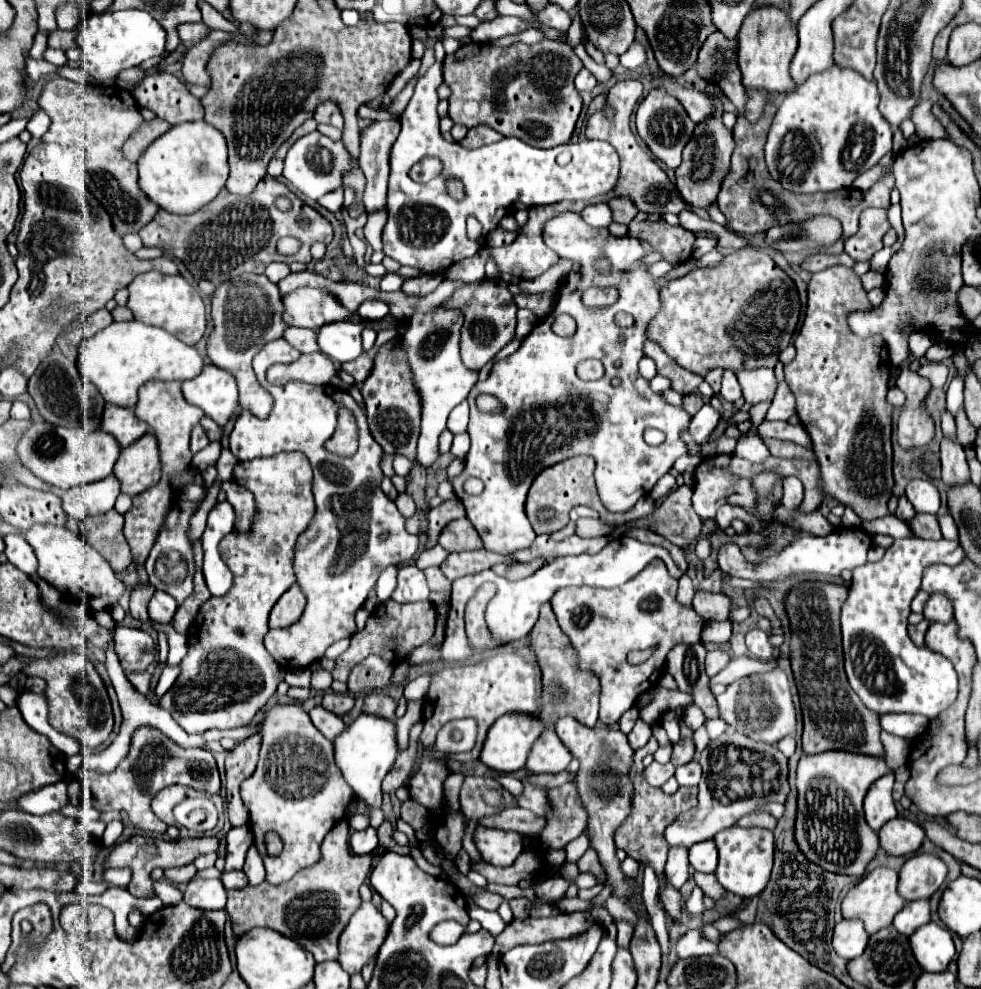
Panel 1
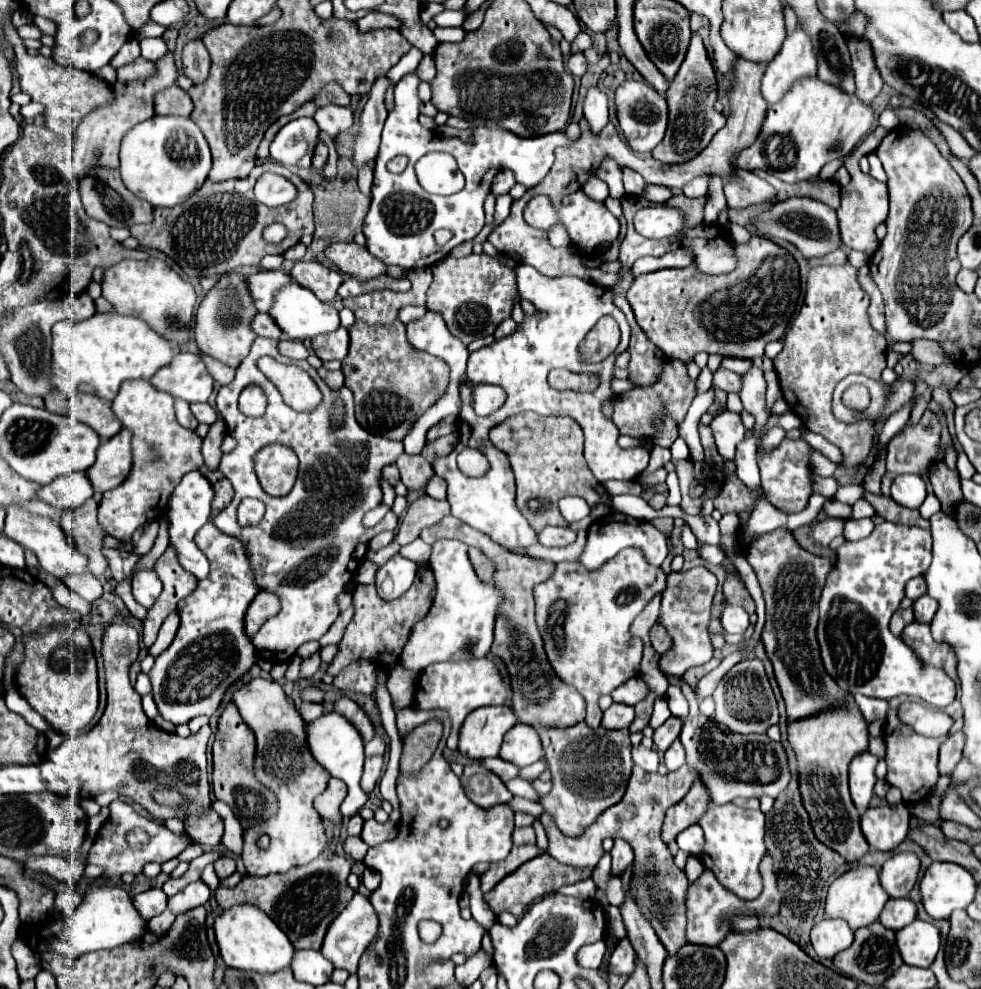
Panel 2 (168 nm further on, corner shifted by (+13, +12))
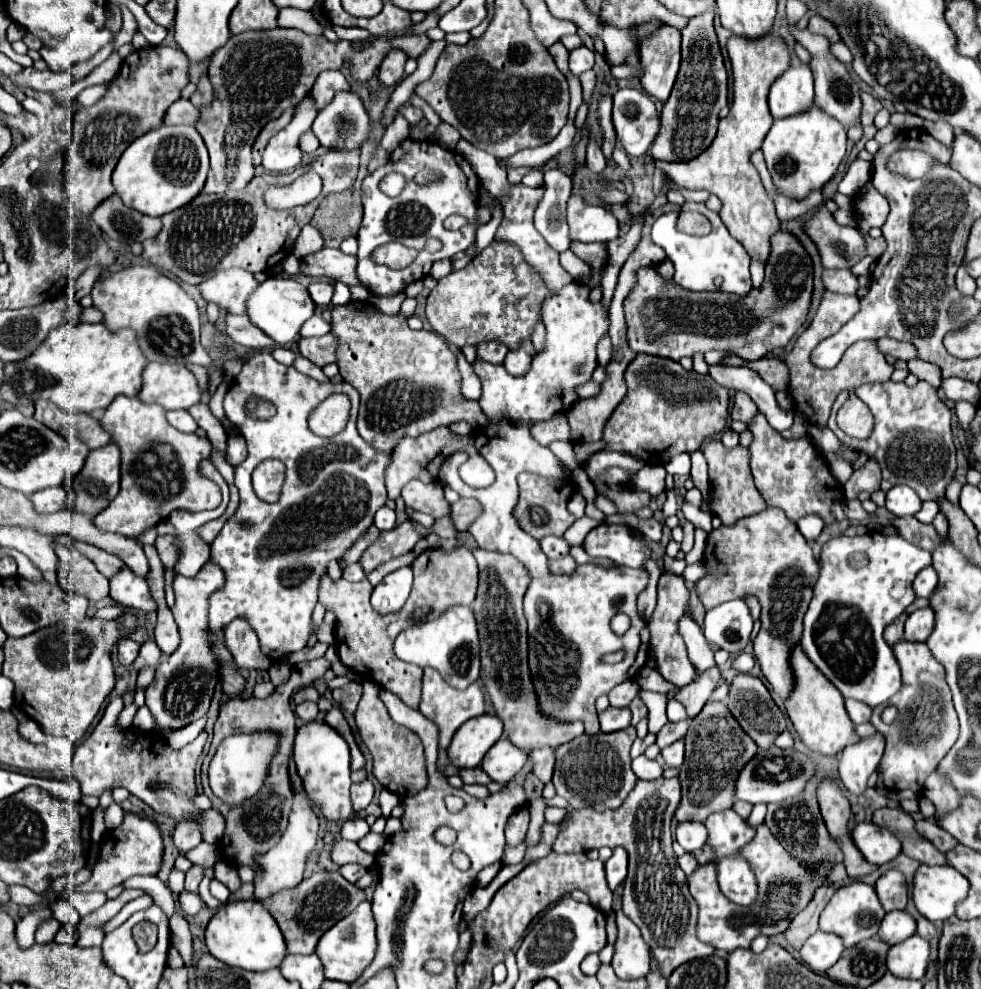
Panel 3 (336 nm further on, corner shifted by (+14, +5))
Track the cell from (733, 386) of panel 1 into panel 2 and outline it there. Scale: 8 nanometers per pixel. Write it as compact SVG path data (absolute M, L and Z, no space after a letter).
M718 369L718 371L714 371L714 387L724 389L726 393L740 393L740 389L742 389L742 377L736 375L736 373L732 373L732 371Z

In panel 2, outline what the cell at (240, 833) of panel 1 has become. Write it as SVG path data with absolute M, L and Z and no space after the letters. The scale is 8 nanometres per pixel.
M208 865L204 871L202 871L202 881L210 887L210 891L214 893L216 891L216 887L220 885L220 879L216 877L216 873L214 873L214 867L212 865Z

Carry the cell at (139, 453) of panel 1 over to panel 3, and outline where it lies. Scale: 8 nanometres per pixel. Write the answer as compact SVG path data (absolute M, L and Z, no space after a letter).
M113 442L89 452L83 470L73 480L73 490L77 494L77 512L95 516L109 506L109 502L119 492L119 466L121 452Z

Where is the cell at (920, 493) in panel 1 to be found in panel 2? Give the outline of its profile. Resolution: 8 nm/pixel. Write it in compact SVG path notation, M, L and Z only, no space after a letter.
M898 475L892 483L890 497L902 507L918 509L926 499L926 483L920 475Z

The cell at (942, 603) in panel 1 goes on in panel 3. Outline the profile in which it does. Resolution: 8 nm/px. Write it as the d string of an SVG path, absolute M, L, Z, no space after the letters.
M919 608L913 614L909 614L905 622L905 638L911 642L925 642L933 630L933 610Z

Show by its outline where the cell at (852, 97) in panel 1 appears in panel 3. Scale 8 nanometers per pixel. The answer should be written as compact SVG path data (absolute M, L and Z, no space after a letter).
M811 106L801 114L793 114L789 118L779 118L771 126L769 134L763 140L761 150L765 152L767 170L787 198L805 198L811 190L821 190L837 166L841 164L847 150L847 130L833 116L825 114L819 106Z

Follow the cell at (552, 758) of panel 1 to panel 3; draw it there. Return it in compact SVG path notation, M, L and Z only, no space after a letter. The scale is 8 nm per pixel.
M501 738L499 742L493 744L489 754L485 754L481 762L481 770L485 770L495 782L507 784L515 778L517 772L523 770L527 762L527 752L513 746L507 738Z

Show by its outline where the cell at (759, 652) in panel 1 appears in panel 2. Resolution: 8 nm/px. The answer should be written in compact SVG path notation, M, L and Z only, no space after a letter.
M726 599L722 603L722 611L720 611L720 623L724 627L724 631L728 633L744 633L750 625L748 621L748 613L744 611L744 607L740 605L730 605Z

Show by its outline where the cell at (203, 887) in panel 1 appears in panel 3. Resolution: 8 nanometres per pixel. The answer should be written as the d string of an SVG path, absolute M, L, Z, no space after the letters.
M187 890L181 892L181 896L179 896L179 904L181 904L181 912L183 912L185 916L195 916L195 914L203 908L203 900L201 900L201 896L195 894L195 892L187 892Z

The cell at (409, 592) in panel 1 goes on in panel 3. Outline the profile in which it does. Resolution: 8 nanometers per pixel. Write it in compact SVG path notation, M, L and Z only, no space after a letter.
M399 568L399 570L395 570L393 574L385 576L381 584L375 586L373 596L371 596L371 606L379 614L397 612L405 604L405 600L409 598L411 582L413 582L411 568Z

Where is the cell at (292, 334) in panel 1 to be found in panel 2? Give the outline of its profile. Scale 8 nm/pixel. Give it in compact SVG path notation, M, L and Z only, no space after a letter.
M257 313L254 315L250 327L252 327L252 331L256 333L256 336L278 340L281 335L280 328L274 323L268 313Z

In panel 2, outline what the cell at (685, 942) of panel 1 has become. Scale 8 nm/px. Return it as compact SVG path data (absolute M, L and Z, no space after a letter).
M764 853L762 863L760 863L760 873L762 873L762 881L764 881L762 895L754 901L744 901L744 899L738 899L736 895L730 895L730 891L724 891L724 887L718 883L714 873L710 869L704 869L704 873L690 885L688 901L686 901L690 943L718 947L722 943L722 939L730 931L734 931L730 925L730 917L736 917L736 915L778 915L780 907L782 907L782 893L778 891L778 869L774 867L770 853Z

